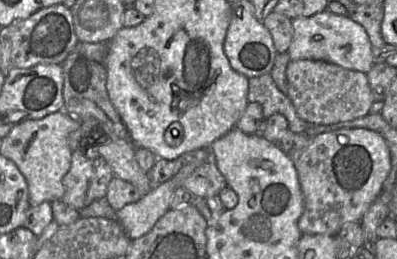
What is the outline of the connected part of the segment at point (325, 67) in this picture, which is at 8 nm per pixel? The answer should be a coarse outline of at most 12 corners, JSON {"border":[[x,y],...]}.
{"border":[[291,60],[287,96],[298,116],[330,125],[366,116],[367,75]]}

